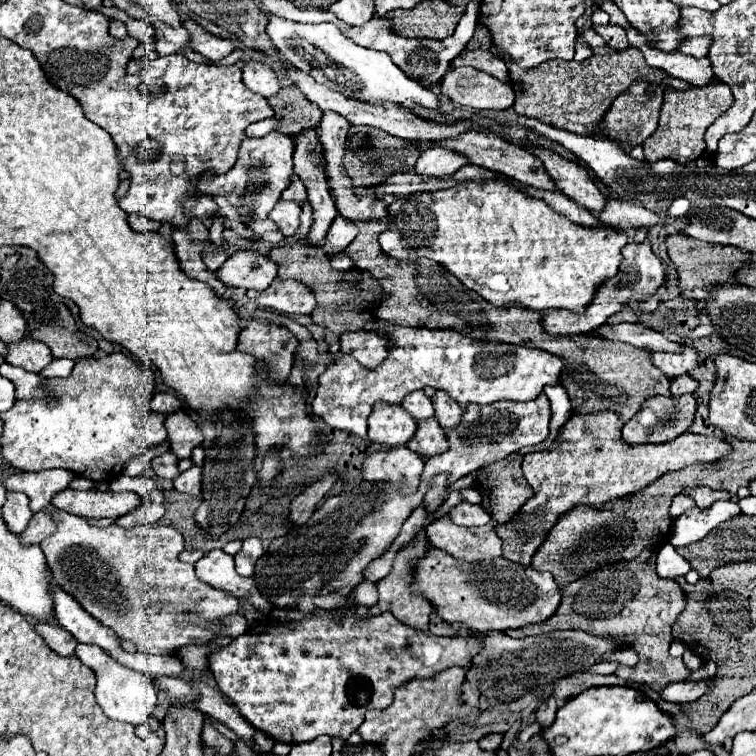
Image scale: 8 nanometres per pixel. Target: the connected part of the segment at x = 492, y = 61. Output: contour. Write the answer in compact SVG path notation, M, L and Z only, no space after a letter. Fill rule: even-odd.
M475 49L475 51L463 51L463 55L457 55L451 61L451 67L463 67L463 65L471 65L475 69L481 69L501 81L509 81L507 75L507 67L505 63L491 51L483 51L483 49Z

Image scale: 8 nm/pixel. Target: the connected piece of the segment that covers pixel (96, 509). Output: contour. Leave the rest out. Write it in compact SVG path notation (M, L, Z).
M63 489L53 497L53 505L77 517L111 517L119 519L135 511L143 499L137 493L113 493L113 491L75 491Z

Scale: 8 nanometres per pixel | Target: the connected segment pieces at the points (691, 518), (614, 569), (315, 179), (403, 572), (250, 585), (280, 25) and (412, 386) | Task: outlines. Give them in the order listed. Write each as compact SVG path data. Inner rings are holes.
M715 501L711 507L699 509L693 507L687 515L679 515L679 519L671 519L671 537L669 543L673 547L685 547L703 539L711 529L719 523L739 515L741 509L733 501Z
M649 547L633 561L607 565L565 585L561 589L561 605L557 607L555 615L551 615L551 619L507 631L507 635L527 637L555 629L581 629L595 637L619 639L621 649L637 651L639 663L635 667L621 665L615 673L619 679L649 685L655 691L667 683L685 681L691 671L681 659L669 655L669 643L673 641L671 627L685 607L685 593L673 579L661 579L655 573L655 559L657 547Z
M313 127L311 131L303 131L303 135L295 135L293 137L295 141L295 155L293 155L293 165L295 165L295 175L303 181L303 185L307 187L307 193L309 193L309 201L311 201L311 207L313 207L313 227L311 227L311 233L307 237L309 243L313 245L319 245L321 239L325 237L331 221L337 217L337 209L335 209L335 203L331 199L331 193L329 193L329 179L325 175L325 163L323 163L323 147L319 143L319 137L317 137L317 129Z
M413 539L411 543L407 543L401 553L397 555L395 559L395 565L391 569L391 573L377 581L377 589L379 589L379 603L375 607L359 607L359 615L377 615L377 613L383 613L383 611L389 611L395 615L395 619L399 619L401 623L409 625L409 627L415 627L415 629L427 629L429 625L429 613L431 613L431 603L427 603L427 599L423 597L417 597L411 593L409 589L409 583L411 583L411 569L413 569L413 561L423 557L425 553L425 547L427 547L427 539Z
M213 549L209 551L209 555L201 557L195 563L195 573L203 583L233 595L239 603L251 603L255 611L263 611L263 613L271 611L271 605L267 603L267 599L263 599L259 591L255 591L255 579L253 577L243 579L235 571L233 557L223 553L221 549Z
M267 13L267 35L273 41L273 47L283 57L285 63L315 75L317 83L323 83L325 87L343 93L351 99L361 101L393 101L401 105L419 103L429 109L439 109L439 99L433 91L425 89L421 83L409 79L387 53L383 51L371 51L363 49L351 39L347 39L339 27L331 23L295 23L285 17Z
M391 325L389 329L379 329L377 333L387 339L389 349L387 349L387 359L375 367L367 369L351 355L341 355L337 361L333 361L325 373L319 377L319 387L313 399L313 413L321 417L329 427L349 431L357 437L365 437L365 427L367 427L367 417L371 413L373 403L377 401L387 401L387 403L401 403L401 399L415 391L423 389L425 385L431 385L435 389L447 391L461 407L467 403L493 403L493 401L531 401L535 399L545 385L557 385L559 375L563 371L563 359L557 355L551 355L541 349L531 349L527 345L513 345L513 343L499 343L499 341L475 341L471 337L465 337L457 331L451 329L427 329L427 327L397 327Z

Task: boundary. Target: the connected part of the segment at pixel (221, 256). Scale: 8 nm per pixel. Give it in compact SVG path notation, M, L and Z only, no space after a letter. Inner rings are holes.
M211 241L203 243L203 263L207 263L207 269L211 273L215 273L227 259L227 251L221 247L221 245L215 245Z

